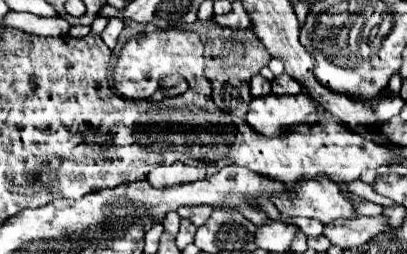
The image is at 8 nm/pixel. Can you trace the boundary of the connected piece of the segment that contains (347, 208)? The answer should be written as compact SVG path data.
M327 177L299 181L293 187L297 191L297 197L293 201L287 197L273 201L273 205L277 205L277 209L287 217L309 217L321 221L323 225L335 219L357 217L355 207L341 193L341 187Z

